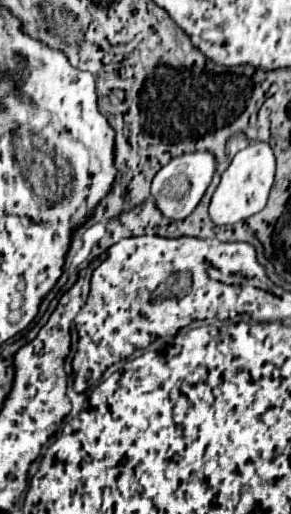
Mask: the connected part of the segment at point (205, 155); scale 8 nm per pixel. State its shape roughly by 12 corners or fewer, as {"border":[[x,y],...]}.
{"border":[[211,152],[173,158],[151,196],[167,218],[187,218],[215,172]]}

